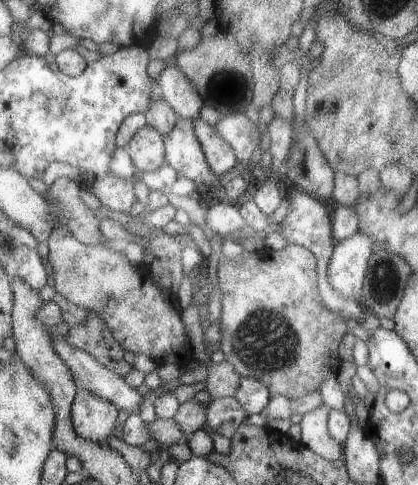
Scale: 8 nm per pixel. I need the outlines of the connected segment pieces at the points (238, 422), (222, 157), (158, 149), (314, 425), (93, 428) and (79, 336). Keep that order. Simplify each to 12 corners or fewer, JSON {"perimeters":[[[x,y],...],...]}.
{"perimeters":[[[236,397],[208,405],[205,430],[232,440],[247,418]],[[203,118],[195,122],[218,176],[238,163],[236,151]],[[149,124],[127,149],[143,173],[166,162],[166,138]],[[330,409],[305,413],[301,442],[323,459],[344,457],[328,430]],[[89,390],[71,404],[75,432],[107,444],[119,410]],[[99,318],[75,325],[70,346],[91,354],[124,377],[133,366],[113,332]]]}

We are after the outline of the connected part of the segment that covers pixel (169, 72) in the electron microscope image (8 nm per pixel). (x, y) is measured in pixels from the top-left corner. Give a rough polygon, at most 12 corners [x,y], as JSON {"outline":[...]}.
{"outline":[[177,65],[157,78],[158,92],[180,118],[195,119],[205,102]]}

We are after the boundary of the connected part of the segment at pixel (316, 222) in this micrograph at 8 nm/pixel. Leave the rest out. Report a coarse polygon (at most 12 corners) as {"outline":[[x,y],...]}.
{"outline":[[304,190],[287,195],[290,209],[272,229],[287,246],[318,259],[318,290],[329,311],[347,302],[328,282],[337,244],[327,208]]}

